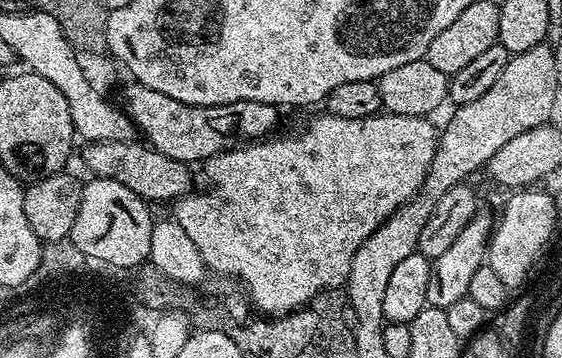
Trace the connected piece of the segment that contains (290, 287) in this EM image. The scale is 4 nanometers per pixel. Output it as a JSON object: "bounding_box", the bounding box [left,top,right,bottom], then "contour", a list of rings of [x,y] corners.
{"bounding_box":[174,113,437,316],"contour":[[[321,113],[313,116],[296,135],[275,133],[266,139],[221,151],[212,159],[206,160],[201,167],[208,185],[211,186],[207,195],[203,191],[196,190],[181,199],[174,200],[174,221],[177,225],[181,225],[181,229],[185,229],[185,234],[191,238],[193,245],[197,245],[197,253],[201,253],[204,268],[211,270],[212,267],[219,275],[232,275],[233,278],[240,279],[247,286],[246,294],[250,302],[255,307],[259,306],[264,316],[272,309],[278,313],[292,312],[307,305],[315,294],[321,294],[331,288],[342,288],[349,277],[349,265],[353,265],[353,257],[357,249],[361,249],[365,237],[369,237],[369,233],[377,230],[401,204],[408,203],[419,192],[425,177],[431,172],[431,162],[437,142],[437,127],[431,122],[432,120],[427,117],[405,117],[390,113],[378,113],[361,120],[345,120],[344,117]]]}

